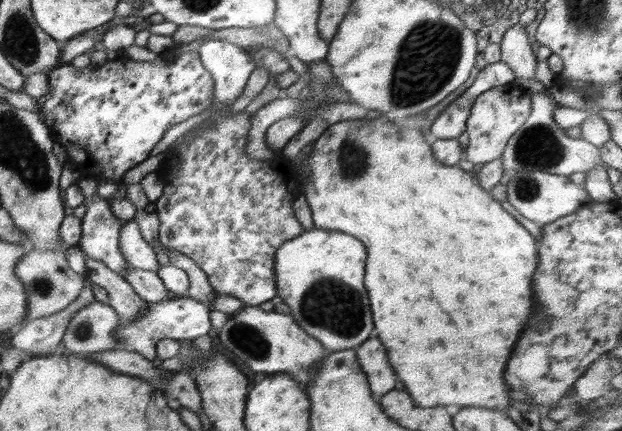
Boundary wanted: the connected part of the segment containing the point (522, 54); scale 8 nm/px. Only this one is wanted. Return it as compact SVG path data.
M519 22L504 29L499 41L501 61L514 71L515 79L534 79L536 77L537 57L532 51L525 26Z

